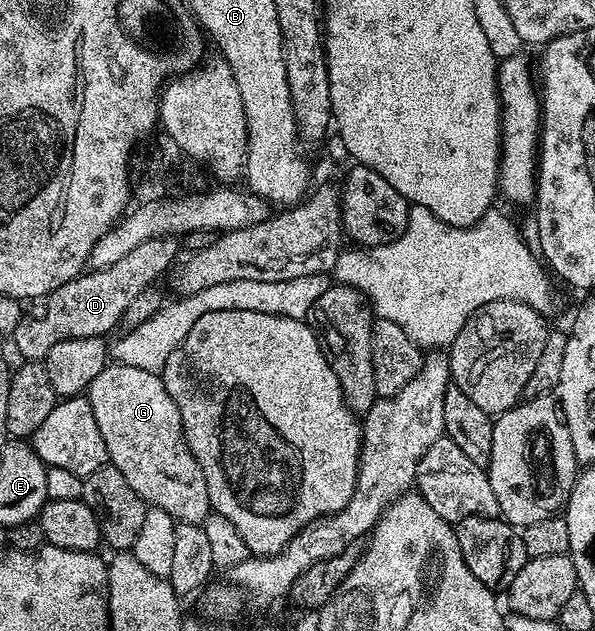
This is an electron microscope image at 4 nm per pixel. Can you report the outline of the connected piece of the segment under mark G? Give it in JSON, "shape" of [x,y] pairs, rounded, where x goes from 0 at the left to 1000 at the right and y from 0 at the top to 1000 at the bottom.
{"shape":[[[180,577],[155,602],[148,620],[155,640],[155,659],[161,659],[161,672],[168,678],[168,693],[175,697],[175,710],[183,737],[193,739],[215,761],[222,780],[234,783],[254,803],[267,802],[299,827],[338,830],[356,811],[350,767],[343,761],[343,748],[323,723],[313,702],[309,678],[303,666],[303,647],[296,647],[296,634],[282,628],[282,615],[271,597],[255,590],[242,590],[242,583]]]}

